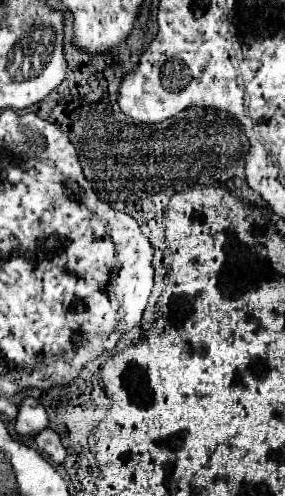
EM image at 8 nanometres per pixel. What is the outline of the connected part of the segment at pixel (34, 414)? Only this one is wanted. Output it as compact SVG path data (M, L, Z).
M26 397L18 407L16 431L20 435L34 435L46 427L48 427L48 415L46 415L42 403L36 401L34 397Z

